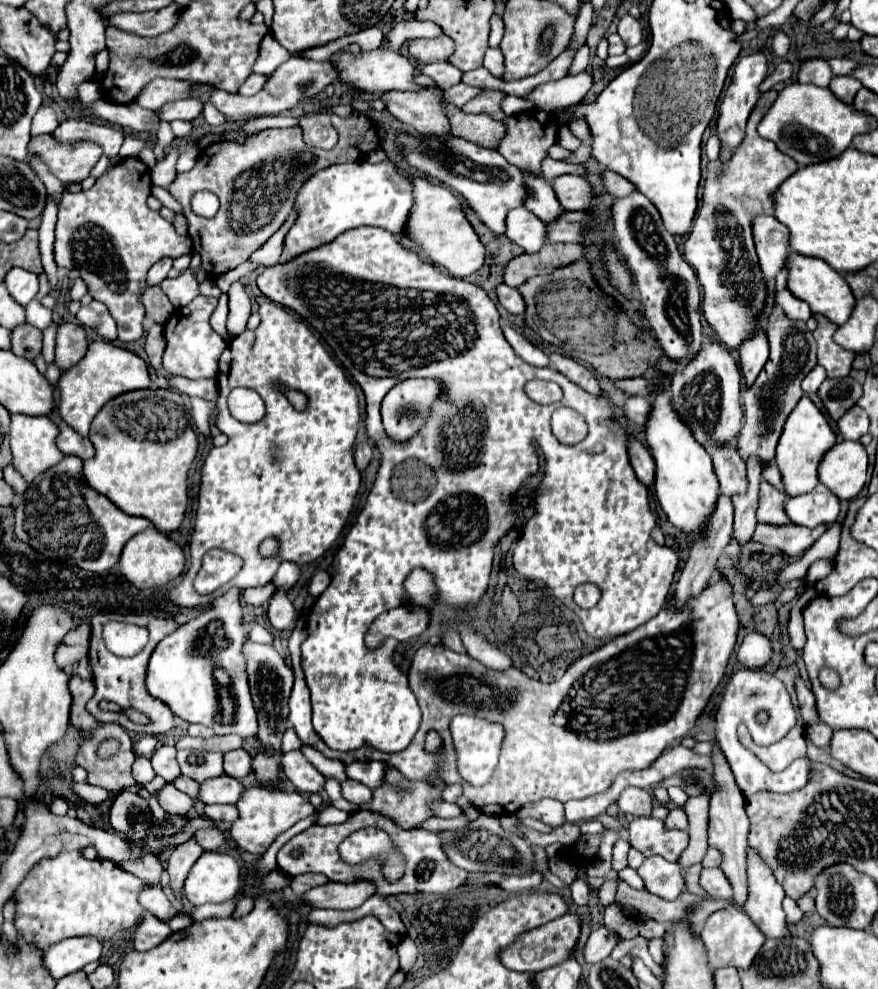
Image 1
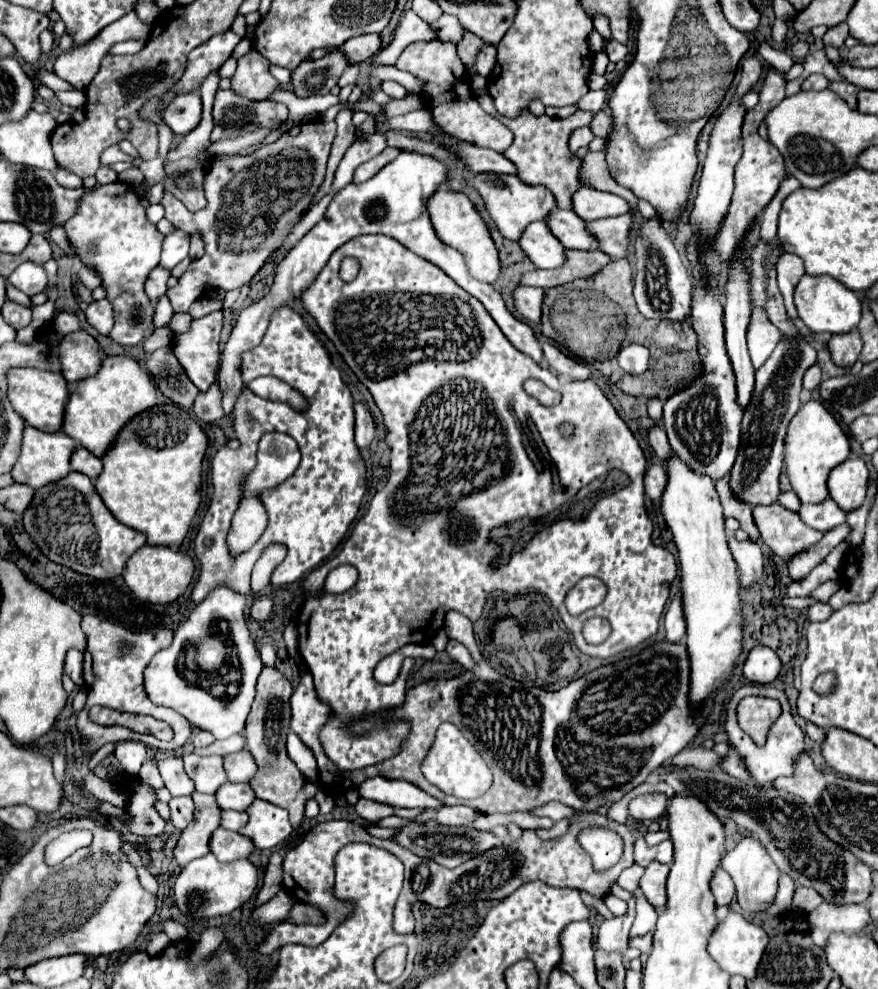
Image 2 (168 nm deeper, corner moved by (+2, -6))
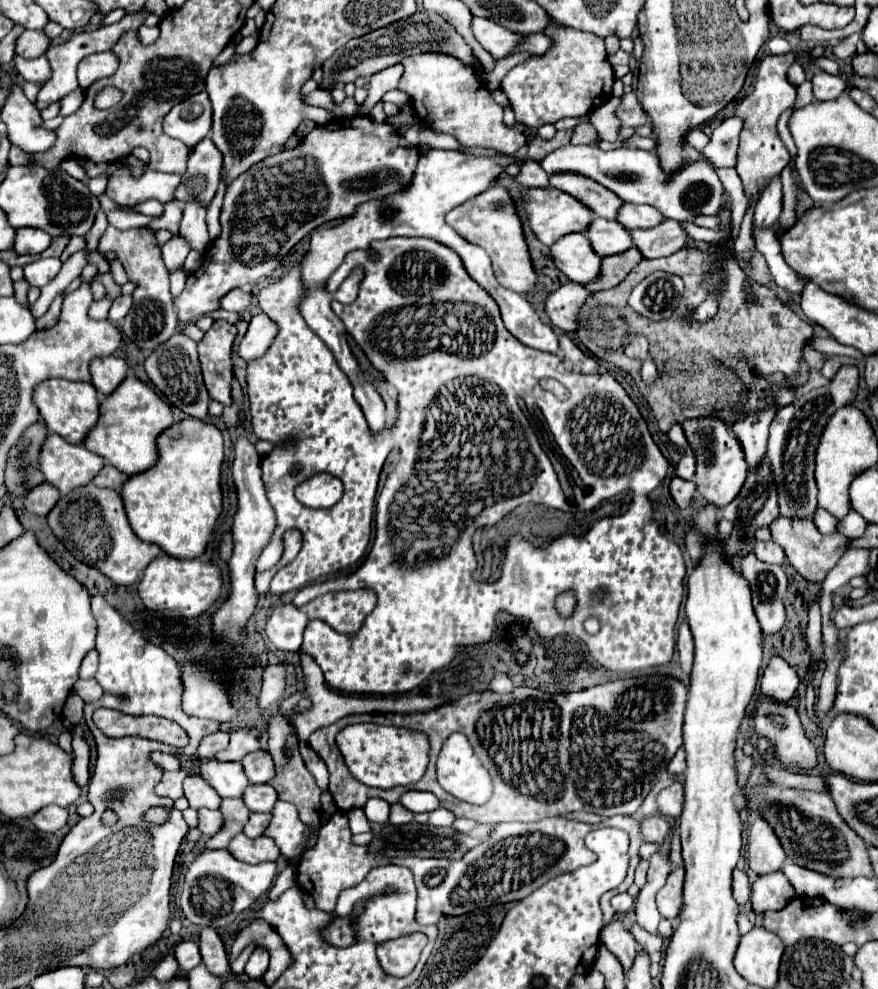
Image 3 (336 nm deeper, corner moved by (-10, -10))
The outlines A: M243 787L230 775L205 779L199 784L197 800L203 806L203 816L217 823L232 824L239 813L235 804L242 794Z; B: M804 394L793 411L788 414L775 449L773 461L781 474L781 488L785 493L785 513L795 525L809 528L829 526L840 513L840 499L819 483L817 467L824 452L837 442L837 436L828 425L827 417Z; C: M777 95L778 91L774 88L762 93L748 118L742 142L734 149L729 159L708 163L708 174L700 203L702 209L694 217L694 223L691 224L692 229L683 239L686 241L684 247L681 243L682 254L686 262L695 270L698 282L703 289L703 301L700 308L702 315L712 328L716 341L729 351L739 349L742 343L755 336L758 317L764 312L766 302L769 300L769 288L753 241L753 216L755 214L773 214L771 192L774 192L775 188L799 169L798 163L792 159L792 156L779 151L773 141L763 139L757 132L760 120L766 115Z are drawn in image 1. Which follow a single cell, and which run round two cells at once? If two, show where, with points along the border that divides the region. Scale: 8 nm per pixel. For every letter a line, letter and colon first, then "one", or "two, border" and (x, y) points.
A: two, border (234, 804), (206, 803), (204, 805)
B: two, border (818, 484), (809, 491), (786, 497)
C: one

